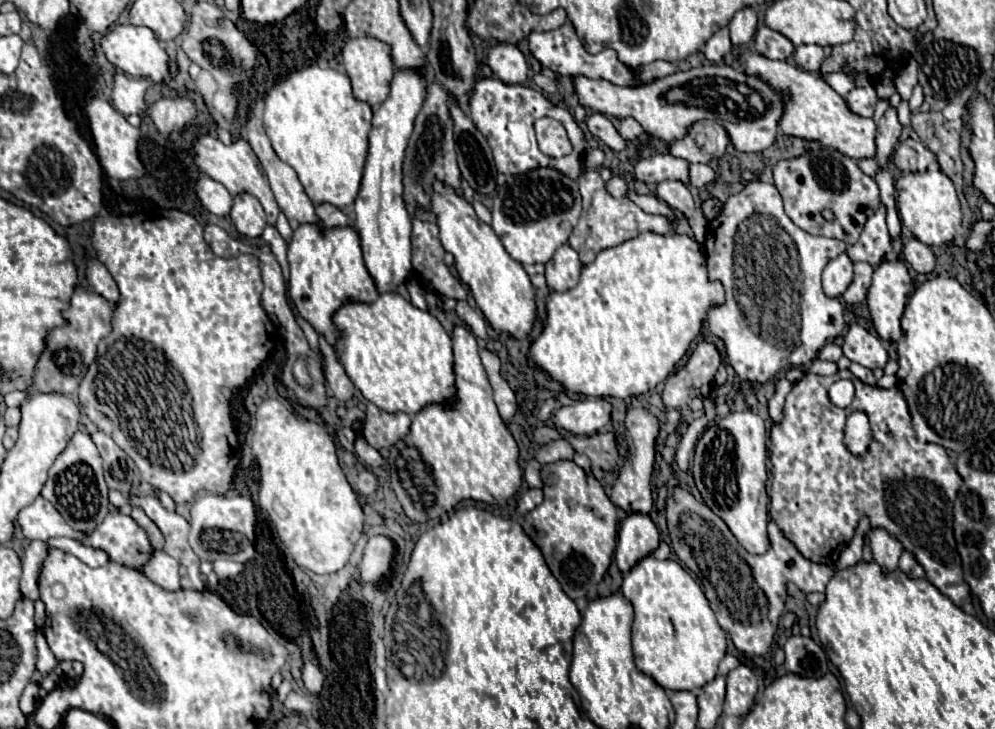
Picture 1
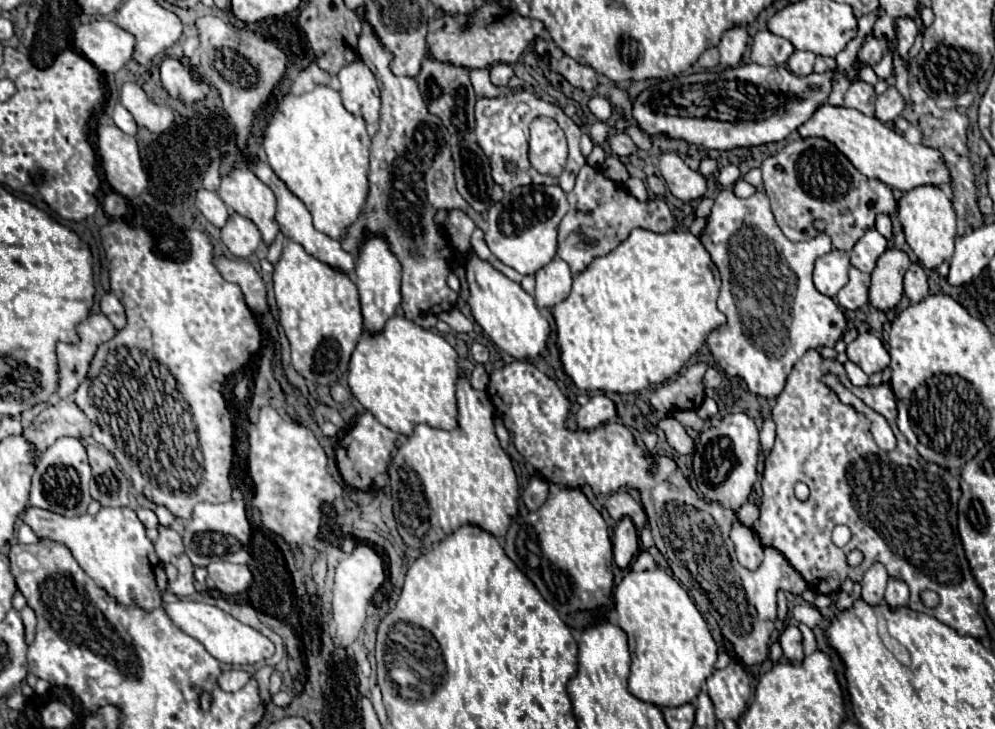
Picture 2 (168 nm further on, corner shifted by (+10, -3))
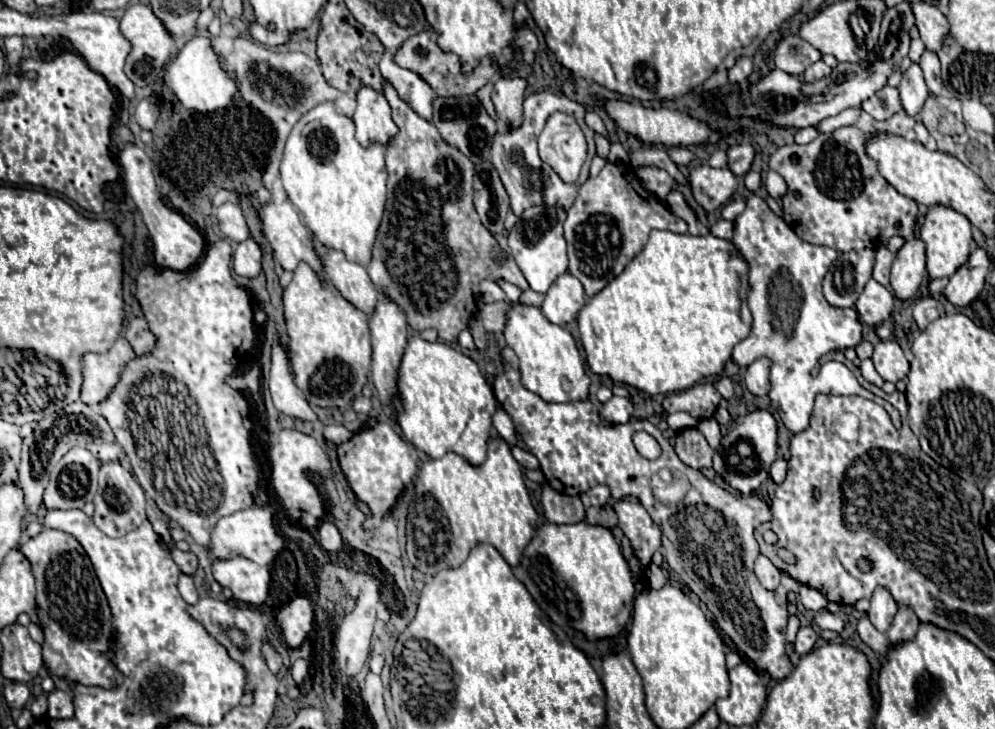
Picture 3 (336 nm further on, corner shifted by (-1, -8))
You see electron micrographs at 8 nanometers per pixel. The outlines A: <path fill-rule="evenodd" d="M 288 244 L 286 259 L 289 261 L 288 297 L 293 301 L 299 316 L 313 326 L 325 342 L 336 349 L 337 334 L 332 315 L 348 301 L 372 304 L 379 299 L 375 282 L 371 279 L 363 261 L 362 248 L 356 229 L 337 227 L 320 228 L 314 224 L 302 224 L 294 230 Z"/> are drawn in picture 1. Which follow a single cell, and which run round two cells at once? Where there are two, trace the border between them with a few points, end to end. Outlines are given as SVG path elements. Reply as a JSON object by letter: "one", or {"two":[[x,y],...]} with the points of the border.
{"A":"one"}

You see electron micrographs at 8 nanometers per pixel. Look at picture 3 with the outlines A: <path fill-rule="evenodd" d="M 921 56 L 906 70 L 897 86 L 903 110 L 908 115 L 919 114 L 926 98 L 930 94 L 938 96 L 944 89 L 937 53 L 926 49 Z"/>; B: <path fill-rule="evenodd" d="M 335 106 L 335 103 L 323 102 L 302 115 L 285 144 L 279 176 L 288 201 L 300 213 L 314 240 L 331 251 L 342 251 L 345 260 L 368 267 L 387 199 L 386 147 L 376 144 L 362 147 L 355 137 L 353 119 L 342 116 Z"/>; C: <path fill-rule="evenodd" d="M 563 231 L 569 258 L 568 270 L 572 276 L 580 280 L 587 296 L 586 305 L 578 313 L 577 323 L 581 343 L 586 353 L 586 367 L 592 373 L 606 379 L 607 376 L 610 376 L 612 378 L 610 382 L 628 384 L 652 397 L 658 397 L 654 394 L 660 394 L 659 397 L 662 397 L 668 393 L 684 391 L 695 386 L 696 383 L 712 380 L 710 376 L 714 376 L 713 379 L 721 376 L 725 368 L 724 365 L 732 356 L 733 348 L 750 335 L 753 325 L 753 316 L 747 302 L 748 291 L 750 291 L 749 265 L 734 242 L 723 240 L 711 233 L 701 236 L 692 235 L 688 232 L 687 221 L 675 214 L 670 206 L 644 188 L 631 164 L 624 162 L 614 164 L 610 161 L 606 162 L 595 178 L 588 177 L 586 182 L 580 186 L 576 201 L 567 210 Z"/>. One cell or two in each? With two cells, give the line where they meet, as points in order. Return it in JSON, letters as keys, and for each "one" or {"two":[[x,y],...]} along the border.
{"A":{"two":[[917,62],[922,70],[923,79],[930,93]]},"B":"one","C":{"two":[[687,232],[652,229],[641,250],[621,272],[592,297],[587,297]]}}

